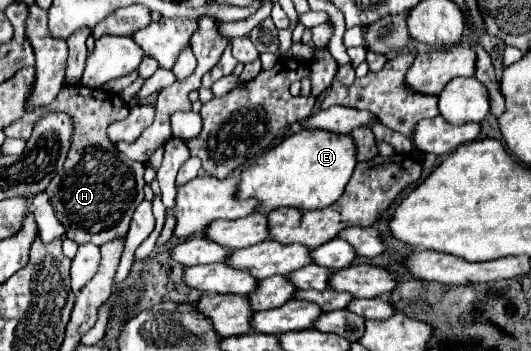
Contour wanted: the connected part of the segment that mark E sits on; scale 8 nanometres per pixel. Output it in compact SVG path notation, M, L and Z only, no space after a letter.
M299 130L241 170L237 198L255 198L259 202L257 212L261 214L269 214L277 208L297 208L301 212L327 208L339 200L355 164L357 160L351 136L337 136L321 130Z

